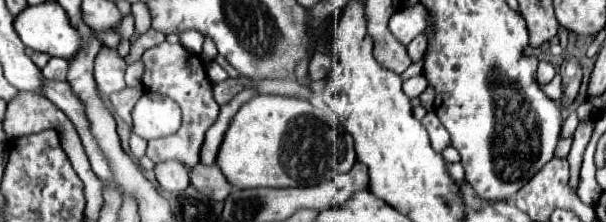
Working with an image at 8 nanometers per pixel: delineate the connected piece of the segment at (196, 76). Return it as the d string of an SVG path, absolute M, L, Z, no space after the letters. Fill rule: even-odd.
M167 41L157 47L147 49L141 59L145 63L145 73L143 73L145 89L171 97L183 111L181 129L165 139L149 141L145 155L153 163L171 161L171 159L181 161L189 171L193 171L199 165L199 149L205 139L205 131L215 123L217 113L219 113L219 105L215 103L215 99L211 95L211 81L207 77L205 65L199 55L189 53L181 45L169 45Z

